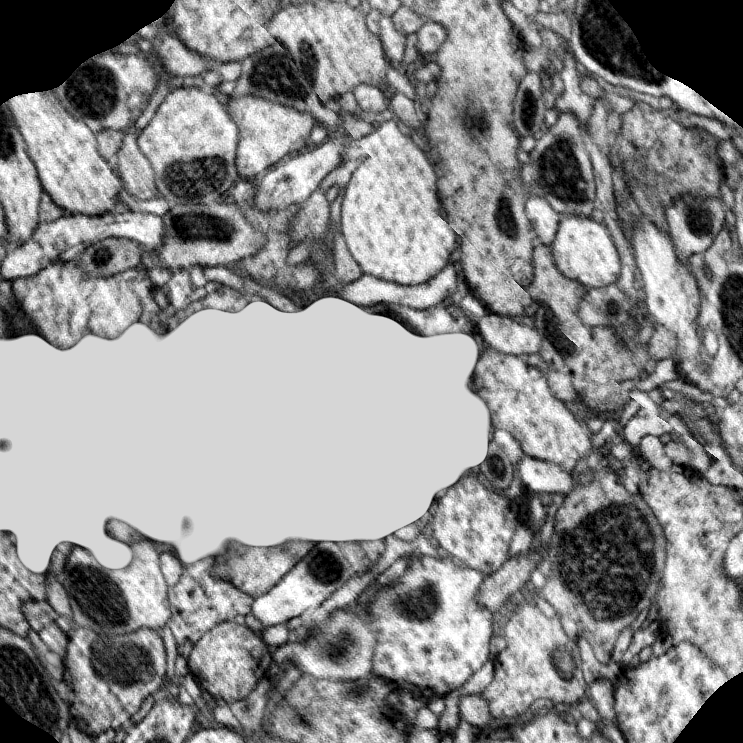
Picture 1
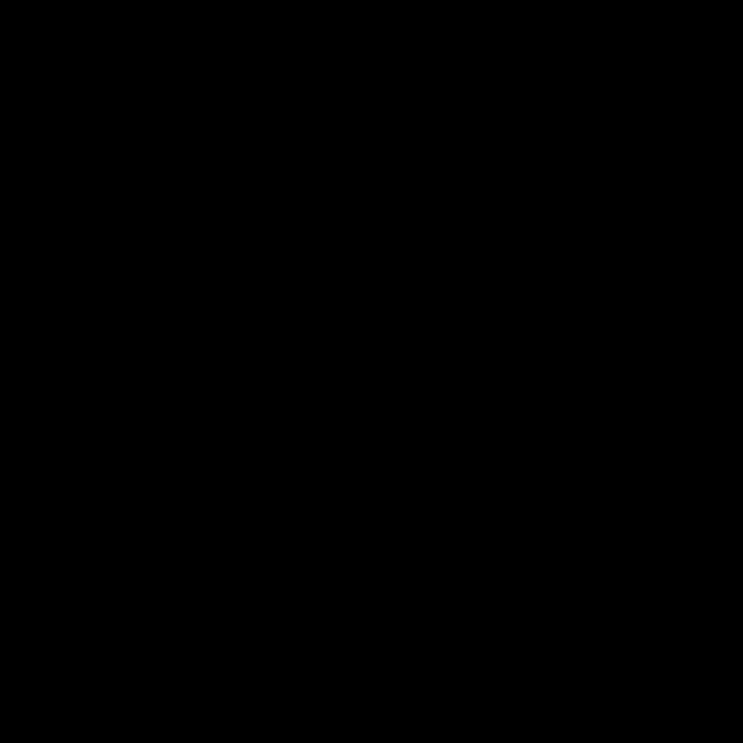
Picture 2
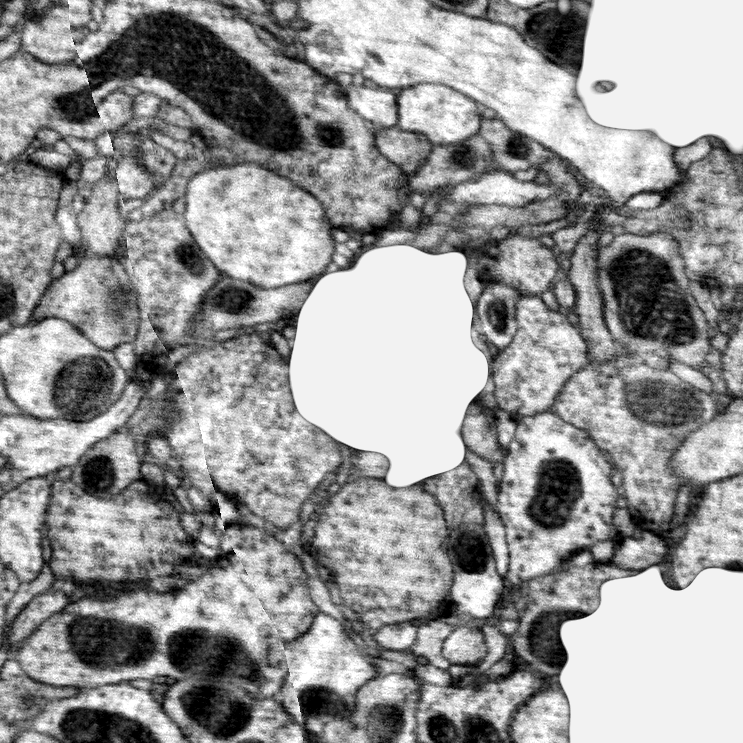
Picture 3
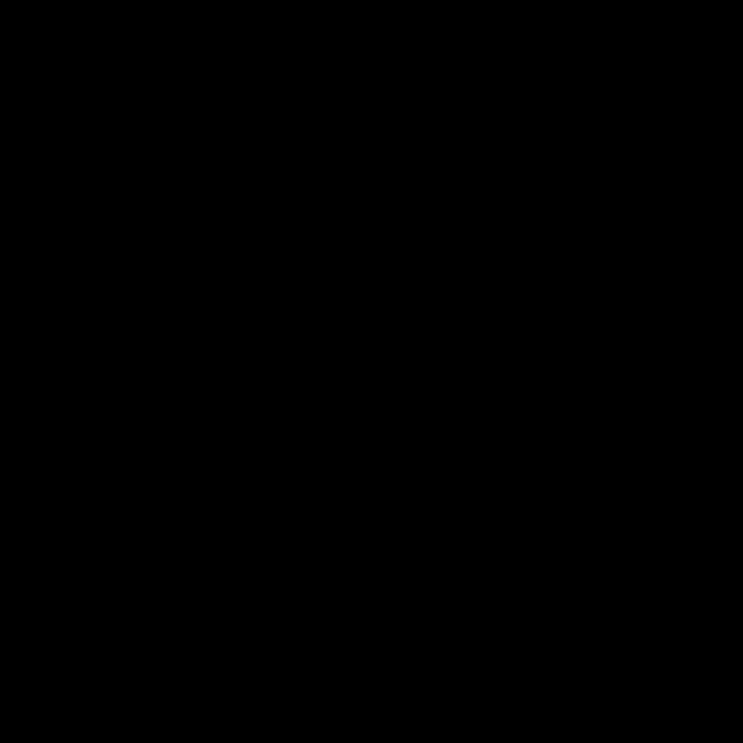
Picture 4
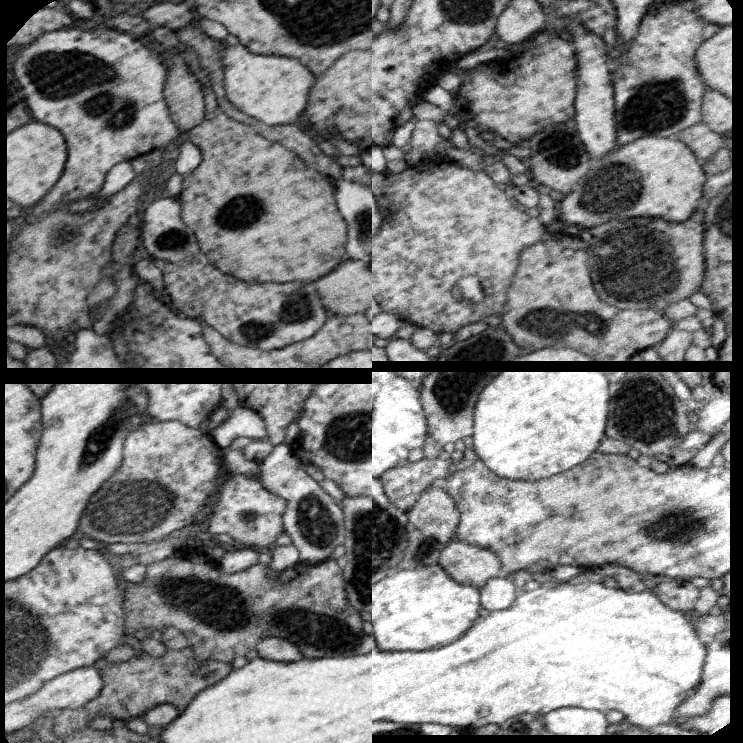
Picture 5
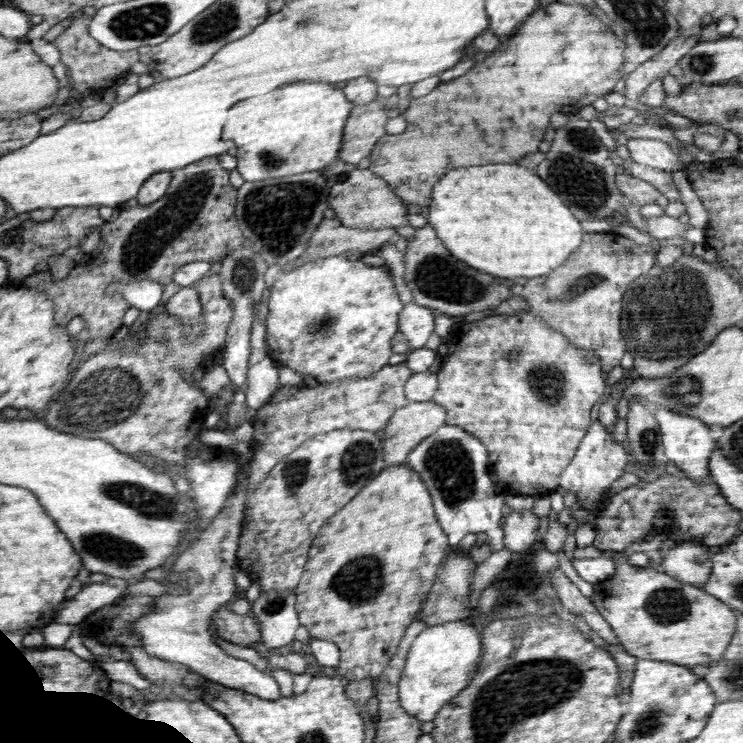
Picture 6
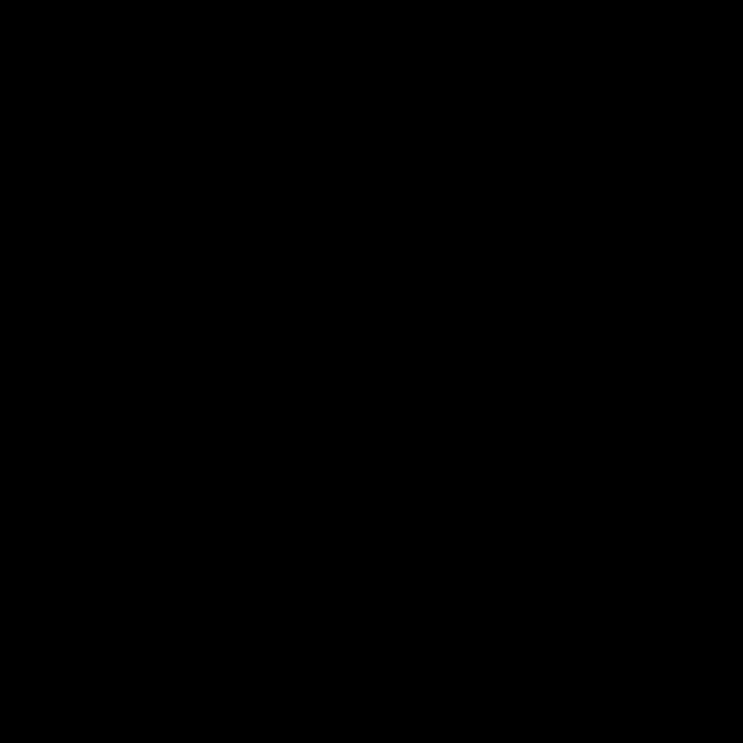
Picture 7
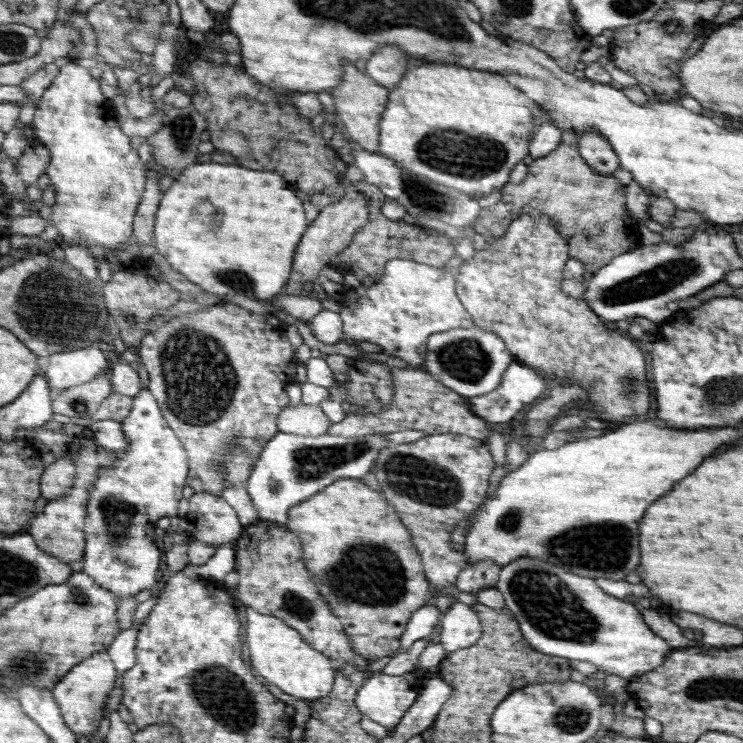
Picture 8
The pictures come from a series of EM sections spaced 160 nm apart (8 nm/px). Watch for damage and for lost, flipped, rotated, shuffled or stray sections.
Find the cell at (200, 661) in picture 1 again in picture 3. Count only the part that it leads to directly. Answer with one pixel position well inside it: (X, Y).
(466, 645)

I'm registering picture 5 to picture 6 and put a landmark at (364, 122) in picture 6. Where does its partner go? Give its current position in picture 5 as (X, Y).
(486, 573)

